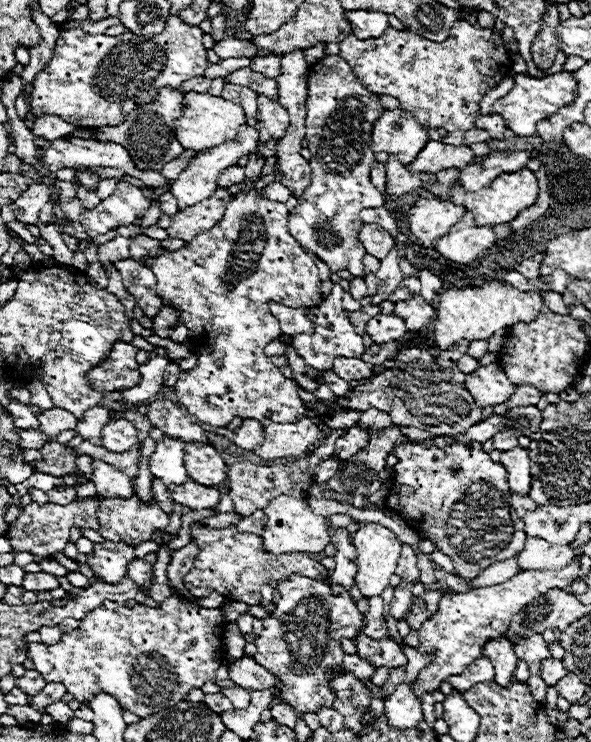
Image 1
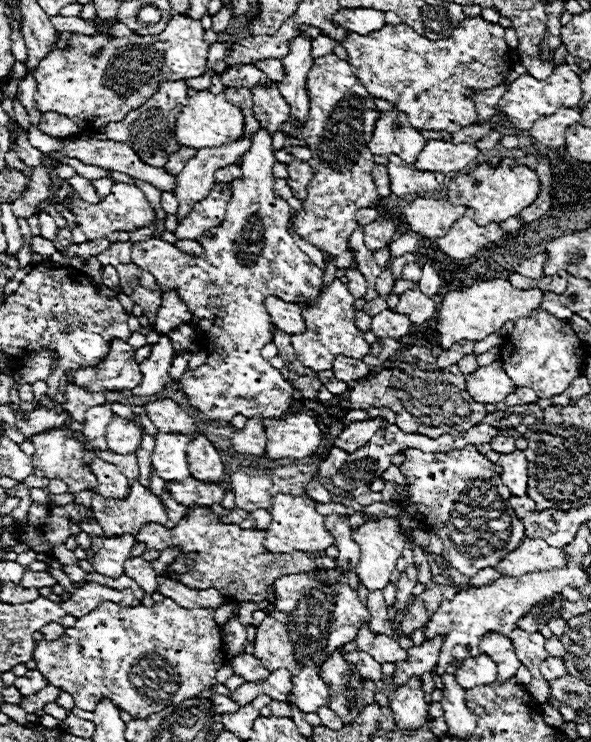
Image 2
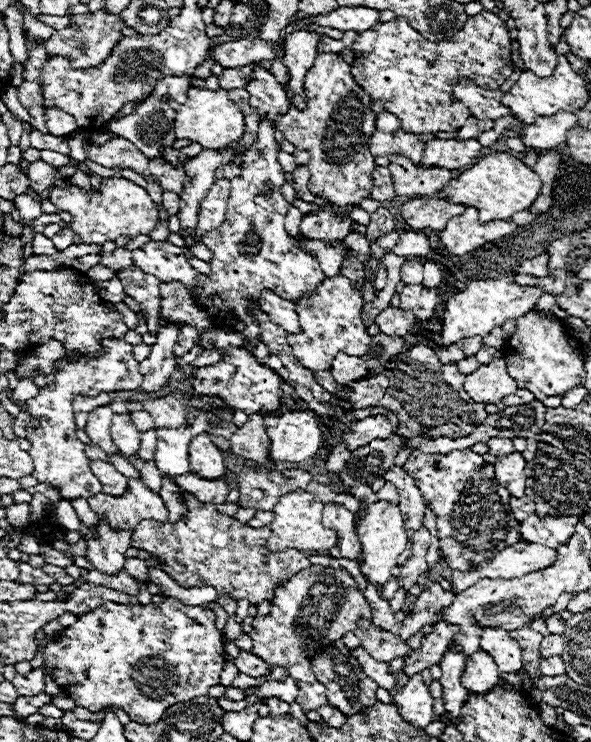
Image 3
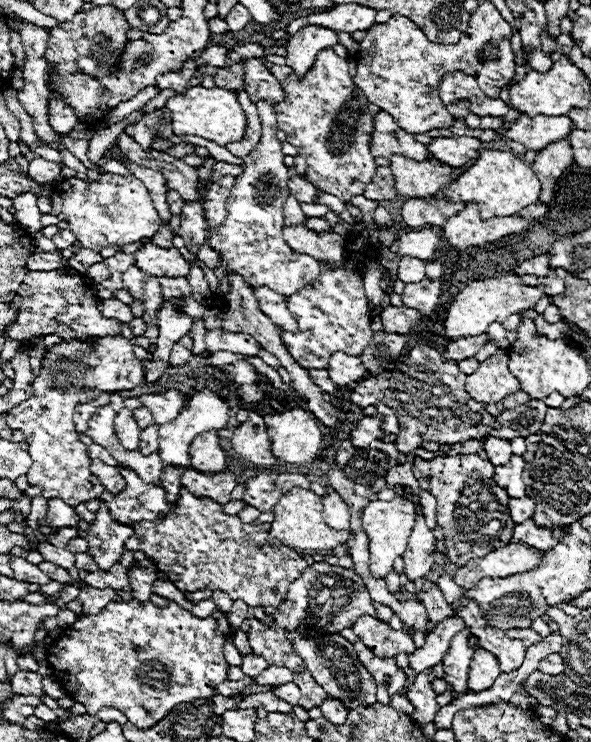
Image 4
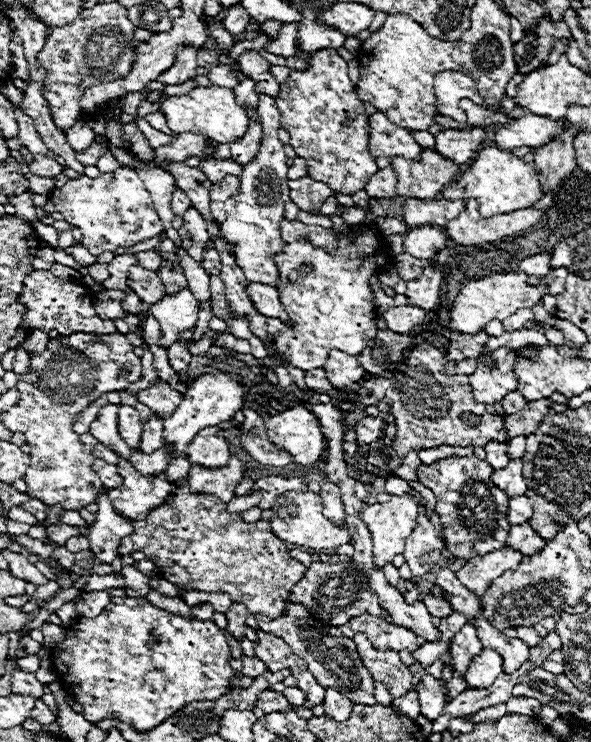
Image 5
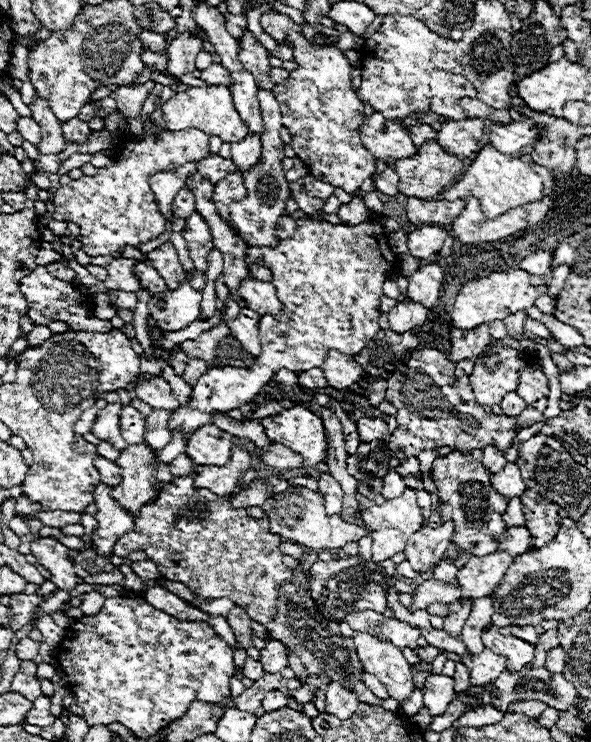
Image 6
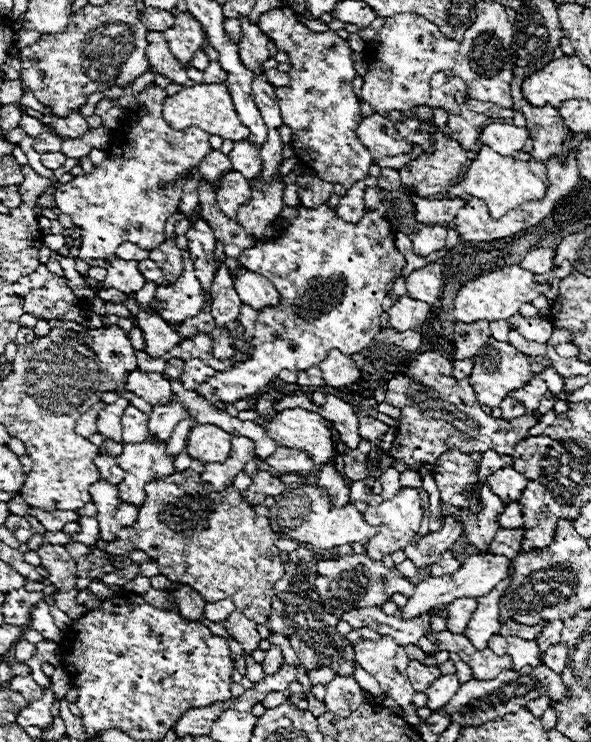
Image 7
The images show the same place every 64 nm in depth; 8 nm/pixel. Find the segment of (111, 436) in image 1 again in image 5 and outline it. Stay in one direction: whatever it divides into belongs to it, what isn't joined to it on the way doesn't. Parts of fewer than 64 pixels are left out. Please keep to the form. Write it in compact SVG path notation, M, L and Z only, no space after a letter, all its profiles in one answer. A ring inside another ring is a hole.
M120 406L118 410L118 432L122 440L136 450L140 446L140 434L142 434L142 424L138 418L138 412L132 406Z

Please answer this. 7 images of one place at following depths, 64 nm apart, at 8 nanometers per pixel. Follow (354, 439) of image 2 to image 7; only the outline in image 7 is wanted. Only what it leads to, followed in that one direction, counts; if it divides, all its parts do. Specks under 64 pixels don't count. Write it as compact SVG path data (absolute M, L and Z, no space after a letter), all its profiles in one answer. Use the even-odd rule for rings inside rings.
M360 418L358 430L360 430L360 436L364 440L368 440L368 442L374 440L376 442L376 440L380 440L390 430L390 426L380 422L380 420L376 420L376 418Z

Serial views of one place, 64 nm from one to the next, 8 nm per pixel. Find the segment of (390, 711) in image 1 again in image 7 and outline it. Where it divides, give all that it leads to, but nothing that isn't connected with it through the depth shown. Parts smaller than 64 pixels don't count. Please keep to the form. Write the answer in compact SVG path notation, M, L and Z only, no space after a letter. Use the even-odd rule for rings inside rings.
M452 674L452 676L440 676L436 678L428 688L426 688L426 698L428 698L428 708L432 712L440 712L442 706L446 706L450 702L450 698L458 692L460 688L460 682L458 678Z

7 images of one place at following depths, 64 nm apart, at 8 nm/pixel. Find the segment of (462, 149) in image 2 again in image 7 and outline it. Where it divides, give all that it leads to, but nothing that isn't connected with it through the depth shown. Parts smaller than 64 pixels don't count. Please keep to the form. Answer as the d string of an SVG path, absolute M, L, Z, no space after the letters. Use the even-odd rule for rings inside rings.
M456 94L456 96L458 96L458 104L460 104L460 110L462 110L462 116L448 116L448 122L444 126L444 134L458 136L456 138L458 144L464 150L474 152L474 150L478 150L478 136L480 136L482 128L488 124L488 116L470 112L464 106L466 96L464 94Z

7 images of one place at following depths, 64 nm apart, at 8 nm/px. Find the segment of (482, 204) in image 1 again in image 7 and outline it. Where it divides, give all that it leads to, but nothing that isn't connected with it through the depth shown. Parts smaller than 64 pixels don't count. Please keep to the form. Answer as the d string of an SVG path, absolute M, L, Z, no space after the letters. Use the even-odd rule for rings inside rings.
M482 146L476 154L476 158L472 160L468 172L464 174L464 180L456 186L450 186L446 190L448 198L460 198L462 194L470 194L476 196L480 200L486 202L488 212L494 220L498 220L500 216L504 216L508 210L524 204L524 202L538 202L542 200L542 196L546 194L546 186L544 182L530 172L528 162L516 160L512 156L500 156L496 154L490 146Z

